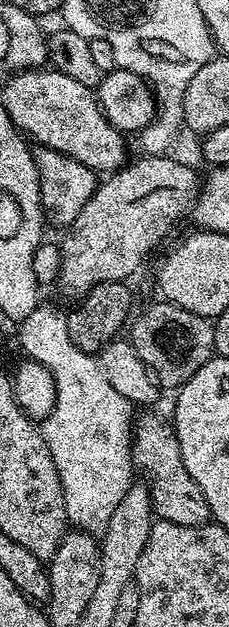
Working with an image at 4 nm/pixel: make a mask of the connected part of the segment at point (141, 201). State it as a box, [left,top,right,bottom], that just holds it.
[59,155,199,297]

